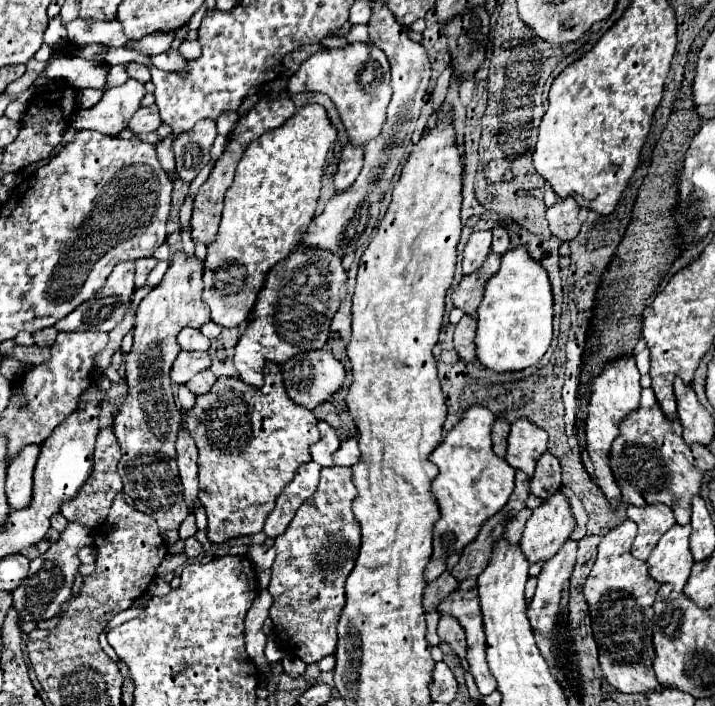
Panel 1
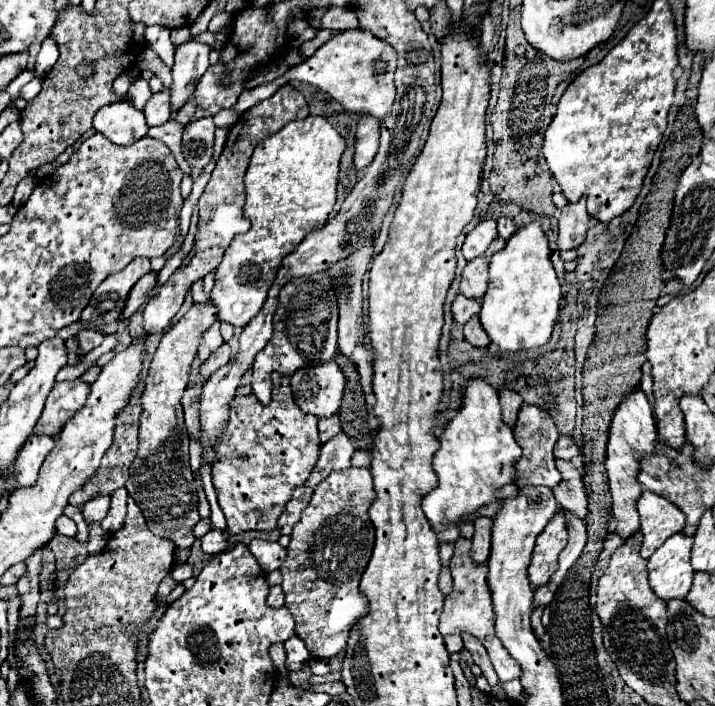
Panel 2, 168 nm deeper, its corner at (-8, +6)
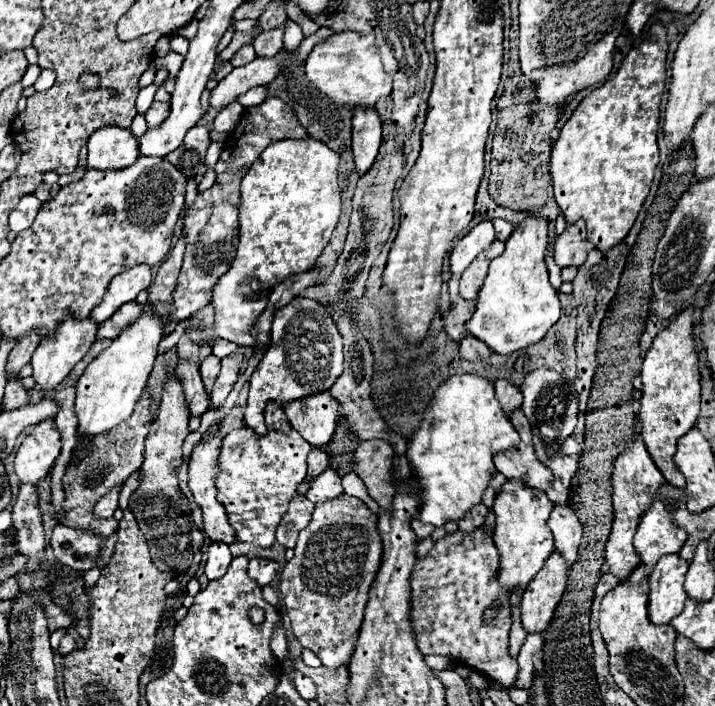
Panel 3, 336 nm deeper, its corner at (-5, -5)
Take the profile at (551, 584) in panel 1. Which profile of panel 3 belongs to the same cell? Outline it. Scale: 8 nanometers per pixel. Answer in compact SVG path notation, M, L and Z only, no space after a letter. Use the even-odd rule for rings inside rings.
M555 506L549 516L547 526L551 528L551 532L555 536L555 550L571 566L575 562L579 546L581 546L583 526L581 526L579 518L575 516L575 512L569 506Z

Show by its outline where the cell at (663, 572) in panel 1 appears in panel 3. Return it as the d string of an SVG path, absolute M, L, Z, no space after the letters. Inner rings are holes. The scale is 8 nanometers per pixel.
M677 554L663 556L649 576L649 606L647 614L653 624L669 624L671 618L681 614L687 600L683 580L687 574L687 562Z

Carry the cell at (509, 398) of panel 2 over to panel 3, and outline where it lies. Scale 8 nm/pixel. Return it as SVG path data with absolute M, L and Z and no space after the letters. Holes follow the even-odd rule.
M497 380L497 382L495 382L495 392L497 392L497 400L501 402L501 408L503 408L505 414L513 412L513 410L519 408L521 402L523 402L521 390L519 390L515 384L507 382L507 380Z

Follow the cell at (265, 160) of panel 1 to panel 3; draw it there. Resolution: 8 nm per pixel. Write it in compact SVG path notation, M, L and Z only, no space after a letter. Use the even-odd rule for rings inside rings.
M279 140L261 152L261 156L253 162L249 172L241 182L241 204L239 204L239 226L241 238L237 256L227 274L221 276L217 288L213 290L211 304L217 312L217 336L237 346L255 346L257 340L251 336L251 328L255 326L259 314L265 310L269 292L279 282L285 282L293 274L307 272L313 268L321 252L331 240L331 234L341 216L341 190L337 184L337 154L321 144L319 140Z

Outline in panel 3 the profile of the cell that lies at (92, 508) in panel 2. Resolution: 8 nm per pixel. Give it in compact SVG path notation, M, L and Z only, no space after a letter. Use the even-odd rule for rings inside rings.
M115 486L97 502L97 508L95 508L97 516L101 516L101 518L111 518L113 516L113 512L119 506L119 492L121 492L121 486Z

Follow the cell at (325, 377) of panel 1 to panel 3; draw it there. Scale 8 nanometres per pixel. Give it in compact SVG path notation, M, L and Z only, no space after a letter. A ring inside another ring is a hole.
M325 392L317 396L307 396L307 400L295 400L285 406L285 414L293 430L297 430L303 440L313 448L323 448L337 426L339 404Z

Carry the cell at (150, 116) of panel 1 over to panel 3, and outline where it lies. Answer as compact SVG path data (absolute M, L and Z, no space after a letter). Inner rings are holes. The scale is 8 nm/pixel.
M153 102L153 106L149 108L149 112L145 114L145 120L149 124L149 128L159 126L167 116L169 116L169 102Z

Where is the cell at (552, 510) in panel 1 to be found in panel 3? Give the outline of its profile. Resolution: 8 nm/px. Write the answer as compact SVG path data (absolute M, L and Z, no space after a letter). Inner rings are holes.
M553 552L541 572L529 582L521 602L521 624L527 634L545 632L567 586L567 562Z

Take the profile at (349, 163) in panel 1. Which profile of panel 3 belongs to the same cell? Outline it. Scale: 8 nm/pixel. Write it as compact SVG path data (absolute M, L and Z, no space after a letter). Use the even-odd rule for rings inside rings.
M353 108L353 154L359 172L367 172L381 146L381 118L375 108Z

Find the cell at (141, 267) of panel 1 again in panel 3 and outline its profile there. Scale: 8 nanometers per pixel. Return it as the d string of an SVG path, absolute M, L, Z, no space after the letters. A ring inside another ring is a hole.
M137 302L125 304L125 308L117 310L109 320L105 320L105 324L99 324L99 328L97 328L97 340L115 338L125 326L129 326L141 314L141 310L143 310L143 306L139 306Z

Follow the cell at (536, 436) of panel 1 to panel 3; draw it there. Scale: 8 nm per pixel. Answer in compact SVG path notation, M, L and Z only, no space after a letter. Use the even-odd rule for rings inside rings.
M521 408L511 412L509 420L515 426L515 430L519 432L521 442L515 448L509 448L509 450L493 456L497 472L501 472L507 480L521 480L533 488L547 490L553 474L543 468L543 464L537 460L537 456L533 452L531 428L529 428L529 422L527 422L525 414L521 412Z

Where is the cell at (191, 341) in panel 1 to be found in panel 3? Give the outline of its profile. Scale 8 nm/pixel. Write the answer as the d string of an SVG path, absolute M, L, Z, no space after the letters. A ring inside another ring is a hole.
M207 356L203 362L201 362L201 378L203 378L203 384L205 384L205 390L209 392L211 396L211 390L213 390L213 384L215 384L215 378L219 376L219 370L221 370L221 360L217 356Z

